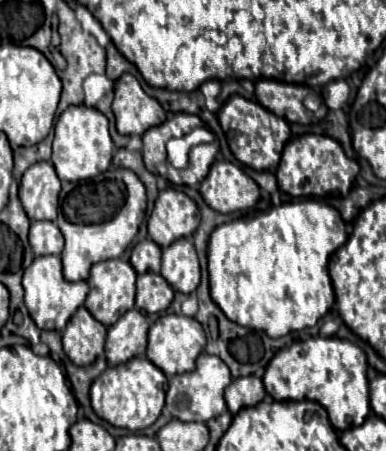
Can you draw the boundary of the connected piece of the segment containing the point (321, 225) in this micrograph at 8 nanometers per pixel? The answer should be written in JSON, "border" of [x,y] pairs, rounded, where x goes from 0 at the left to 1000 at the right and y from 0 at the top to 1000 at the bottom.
{"border":[[[821,443],[746,446],[699,468],[632,477],[565,499],[539,534],[544,654],[580,698],[611,721],[731,747],[751,734],[813,725],[865,672],[865,636],[850,610],[850,570],[896,539],[896,494],[876,463]]]}

